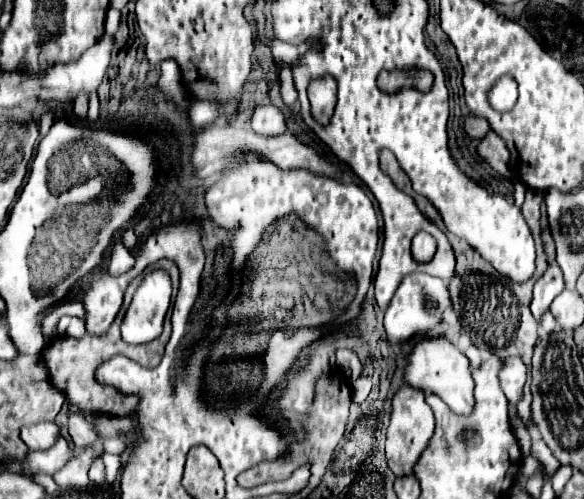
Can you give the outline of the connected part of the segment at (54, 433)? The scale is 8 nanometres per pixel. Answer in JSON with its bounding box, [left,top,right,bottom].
[20,422,60,450]

